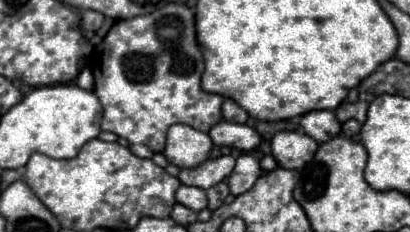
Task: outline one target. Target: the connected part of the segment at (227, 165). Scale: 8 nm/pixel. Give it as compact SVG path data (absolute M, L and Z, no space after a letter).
M219 156L219 158L209 158L197 168L185 168L179 172L179 180L187 186L197 186L197 188L211 188L219 184L223 178L227 178L233 172L235 158L233 156Z

